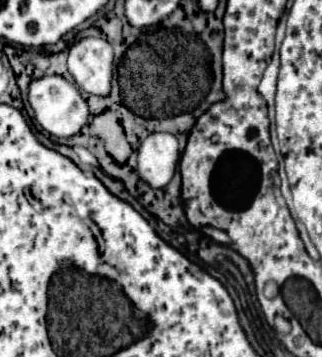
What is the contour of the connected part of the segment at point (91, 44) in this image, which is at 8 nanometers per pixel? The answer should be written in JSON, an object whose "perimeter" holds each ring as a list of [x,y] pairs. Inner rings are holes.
{"perimeter":[[[83,38],[73,44],[69,48],[67,68],[81,90],[101,98],[111,94],[115,56],[105,38]]]}

